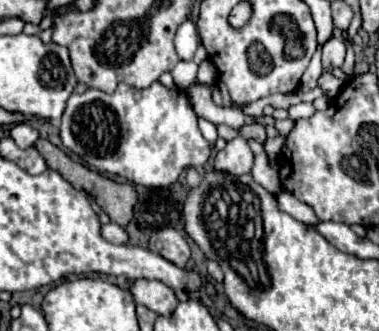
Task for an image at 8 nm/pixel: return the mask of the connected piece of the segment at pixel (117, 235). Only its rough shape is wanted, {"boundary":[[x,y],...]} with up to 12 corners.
{"boundary":[[114,222],[102,228],[112,244],[126,244],[126,230]]}

